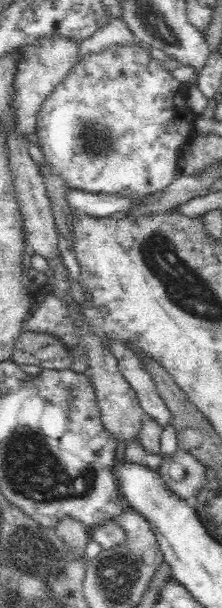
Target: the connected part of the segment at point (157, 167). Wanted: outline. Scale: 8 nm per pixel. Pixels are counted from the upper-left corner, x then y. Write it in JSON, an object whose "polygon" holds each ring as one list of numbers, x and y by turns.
{"polygon":[[138,40,138,46,117,44,114,45,114,48,110,48,110,50,104,49,104,52,100,52,100,54,90,53,90,56,80,58,80,64,76,63,72,67,72,70,65,76,63,81,54,87,48,98,41,104,41,109,37,114,37,128,35,130,38,142,40,143,39,147,44,153,46,163,52,167,53,172,58,173,66,181,66,185,70,189,140,199,165,190,181,173,178,169,180,153,184,149,185,143,189,143,195,134,194,126,198,115,186,103,186,84,176,80,170,71,162,68,160,60,150,57,150,48,149,45]]}

